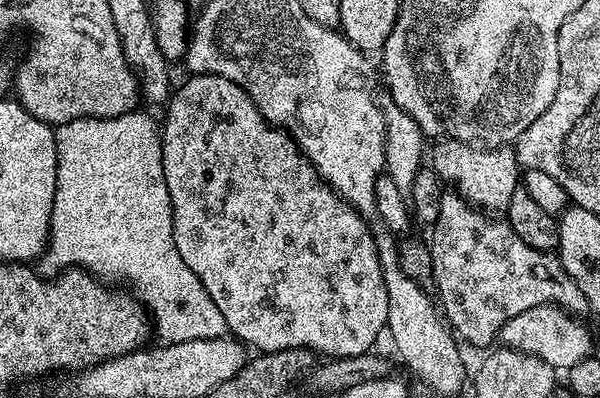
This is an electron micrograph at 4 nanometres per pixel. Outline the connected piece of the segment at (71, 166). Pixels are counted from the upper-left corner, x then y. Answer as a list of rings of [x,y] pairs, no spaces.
[[[131,112],[131,113],[128,113],[128,114],[121,114],[121,115],[120,115],[120,116],[116,116],[116,117],[115,117],[115,118],[77,118],[77,119],[76,119],[76,120],[72,120],[72,121],[71,121],[71,122],[66,122],[66,123],[65,123],[65,124],[64,124],[64,125],[63,125],[63,126],[60,126],[60,127],[57,127],[57,129],[55,129],[55,130],[54,130],[54,143],[55,143],[55,144],[56,144],[56,156],[57,156],[57,157],[58,157],[58,167],[57,167],[57,168],[56,168],[56,192],[55,192],[55,193],[54,193],[54,199],[53,199],[53,200],[52,200],[52,212],[51,212],[51,213],[50,213],[50,224],[49,224],[49,227],[48,227],[48,250],[51,250],[51,252],[52,252],[52,253],[54,253],[54,254],[55,254],[55,256],[56,256],[56,257],[58,257],[58,258],[59,258],[59,260],[60,260],[60,261],[62,261],[62,262],[66,262],[66,263],[62,263],[62,264],[69,264],[69,265],[70,265],[70,266],[71,266],[71,267],[74,267],[74,268],[81,268],[81,269],[83,269],[83,270],[85,270],[85,271],[87,271],[87,272],[93,272],[93,273],[94,273],[94,274],[95,274],[95,275],[98,275],[98,276],[103,276],[103,275],[102,275],[102,274],[106,274],[106,273],[110,273],[110,274],[111,274],[111,276],[112,276],[112,277],[114,277],[114,278],[127,278],[127,280],[128,280],[128,281],[130,281],[130,282],[134,282],[134,287],[132,287],[132,290],[133,290],[133,293],[134,293],[134,294],[135,294],[135,295],[136,295],[136,297],[137,297],[137,299],[138,299],[138,301],[139,301],[139,302],[141,302],[141,303],[142,303],[142,305],[143,305],[143,306],[145,306],[145,307],[146,307],[146,309],[147,309],[147,311],[148,311],[148,313],[149,313],[149,315],[150,315],[150,317],[151,317],[151,319],[152,319],[152,326],[153,326],[153,329],[154,329],[154,330],[155,330],[155,331],[156,331],[156,334],[159,334],[159,336],[160,336],[160,337],[162,337],[162,338],[163,338],[163,339],[162,339],[162,338],[159,338],[159,339],[161,339],[161,341],[162,341],[162,342],[163,342],[163,343],[166,343],[166,344],[169,344],[169,343],[172,343],[172,342],[187,342],[187,341],[188,341],[188,340],[212,340],[212,339],[213,339],[213,338],[225,338],[225,337],[227,337],[227,334],[228,334],[228,331],[227,331],[227,329],[226,329],[226,321],[225,321],[225,320],[224,320],[224,312],[220,312],[220,308],[216,308],[216,304],[212,304],[212,296],[208,296],[208,292],[207,292],[207,291],[206,291],[206,289],[205,289],[205,288],[204,288],[204,284],[200,284],[200,280],[199,280],[199,279],[198,279],[198,277],[197,277],[197,276],[196,276],[196,272],[192,272],[192,268],[188,268],[188,264],[184,264],[184,260],[180,260],[180,252],[176,252],[176,240],[175,240],[175,239],[174,239],[174,233],[173,233],[173,232],[172,232],[172,204],[171,204],[171,203],[170,203],[170,197],[169,197],[169,196],[168,196],[168,184],[164,184],[164,164],[163,164],[163,163],[162,163],[162,140],[161,140],[161,137],[160,137],[160,130],[159,130],[159,127],[158,127],[158,126],[157,126],[157,125],[156,125],[156,122],[153,122],[153,120],[152,120],[152,119],[150,119],[150,118],[149,118],[149,116],[148,116],[148,115],[146,115],[146,114],[138,114],[138,113],[139,113],[139,112]]]

